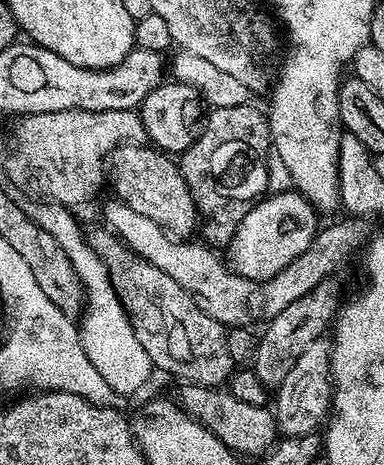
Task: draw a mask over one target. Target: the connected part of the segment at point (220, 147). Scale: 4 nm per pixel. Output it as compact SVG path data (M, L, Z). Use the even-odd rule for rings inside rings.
M254 104L212 108L200 129L200 137L178 160L197 213L203 217L203 239L217 250L230 243L238 230L238 222L242 222L253 204L269 191L268 156L270 160L272 135L267 115L261 109L259 112Z

